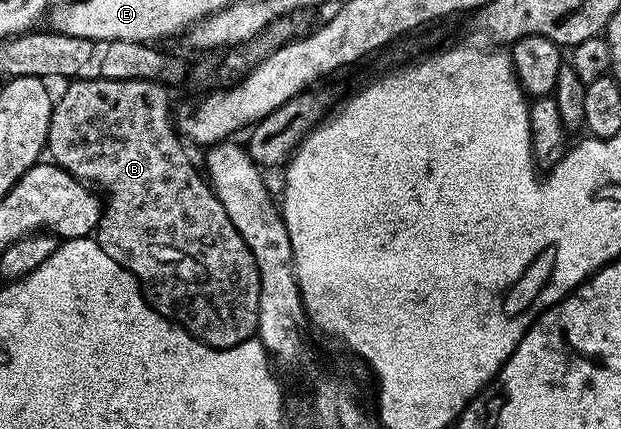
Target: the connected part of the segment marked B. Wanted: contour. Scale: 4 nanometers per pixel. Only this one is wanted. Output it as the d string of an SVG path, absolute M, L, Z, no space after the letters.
M119 79L118 81L104 80L70 80L65 85L66 89L62 91L61 98L53 101L53 114L49 120L49 143L47 153L51 156L52 164L58 165L60 169L66 169L72 177L78 181L84 181L90 186L96 187L98 190L106 189L109 192L109 198L106 196L103 201L101 210L101 224L95 230L95 240L99 243L99 247L103 247L103 251L107 251L107 255L111 255L111 259L115 259L115 263L119 263L131 274L141 285L141 292L145 298L149 300L149 306L153 308L159 315L163 315L168 321L173 321L177 325L181 325L195 339L199 339L205 345L211 346L213 349L234 349L239 343L256 338L258 336L257 328L259 327L259 287L261 286L261 272L255 263L255 255L251 255L251 247L247 247L247 243L243 243L243 235L239 235L239 231L235 231L235 223L231 223L231 219L227 215L227 211L223 211L223 203L219 203L219 199L213 193L212 188L204 176L193 166L191 158L185 154L186 146L183 144L182 138L179 136L178 130L175 128L175 121L169 118L169 93L164 84L160 81L148 81L147 79Z

